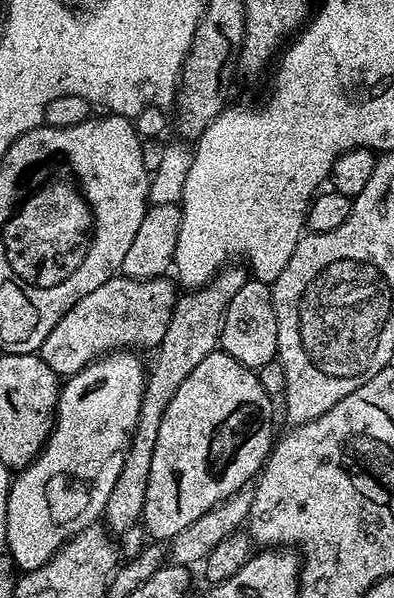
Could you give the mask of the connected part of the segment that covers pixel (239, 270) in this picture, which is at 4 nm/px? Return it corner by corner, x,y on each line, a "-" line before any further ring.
230,264
219,269
214,279
204,287
187,291
175,301
168,330
156,349
158,364
149,365
146,374
146,392
142,395
140,418
136,420
136,430
124,467
120,470
120,478
116,478
116,486
112,486
112,494
108,494
104,524
111,533
129,533
141,521
144,494
148,492
148,474
152,470
152,453
156,451
156,438
160,435
164,410
168,410
168,402
172,402
176,390
180,390
180,382
184,382
184,378
188,378
188,374
192,374
192,370
196,370
196,366
200,366
200,362
204,362
204,358
219,347
228,304
247,279
247,271
241,265

